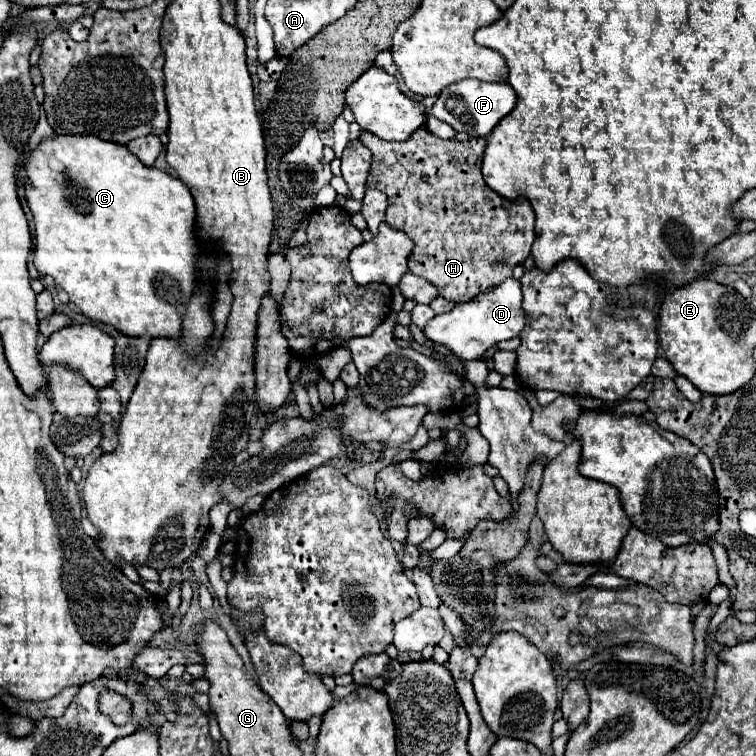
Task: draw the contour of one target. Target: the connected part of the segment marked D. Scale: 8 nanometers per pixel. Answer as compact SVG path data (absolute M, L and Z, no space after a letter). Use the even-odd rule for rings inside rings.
M508 277L500 285L480 293L480 297L466 303L458 303L450 313L436 315L424 327L424 335L436 343L444 343L452 353L456 353L462 359L476 359L482 357L484 351L496 345L498 341L518 337L526 323L528 313L522 307L520 283L514 277Z

